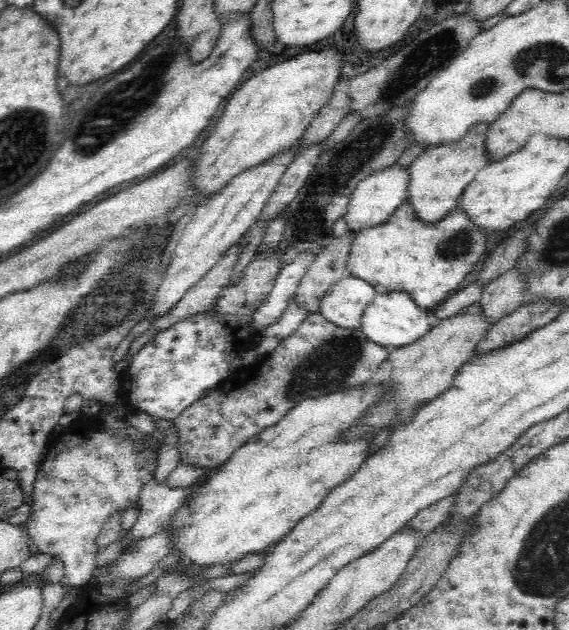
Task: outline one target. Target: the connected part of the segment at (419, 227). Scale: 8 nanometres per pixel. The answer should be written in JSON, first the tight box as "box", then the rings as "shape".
{"box":[347,201,487,309],"shape":[[[404,201],[384,223],[366,227],[356,235],[347,259],[348,273],[374,285],[376,294],[406,291],[418,307],[434,309],[458,291],[460,283],[466,279],[466,275],[470,275],[470,271],[474,271],[476,263],[487,252],[486,235],[466,219],[464,211],[458,209],[461,207],[449,211],[442,221],[426,223],[417,216],[411,203]]]}

